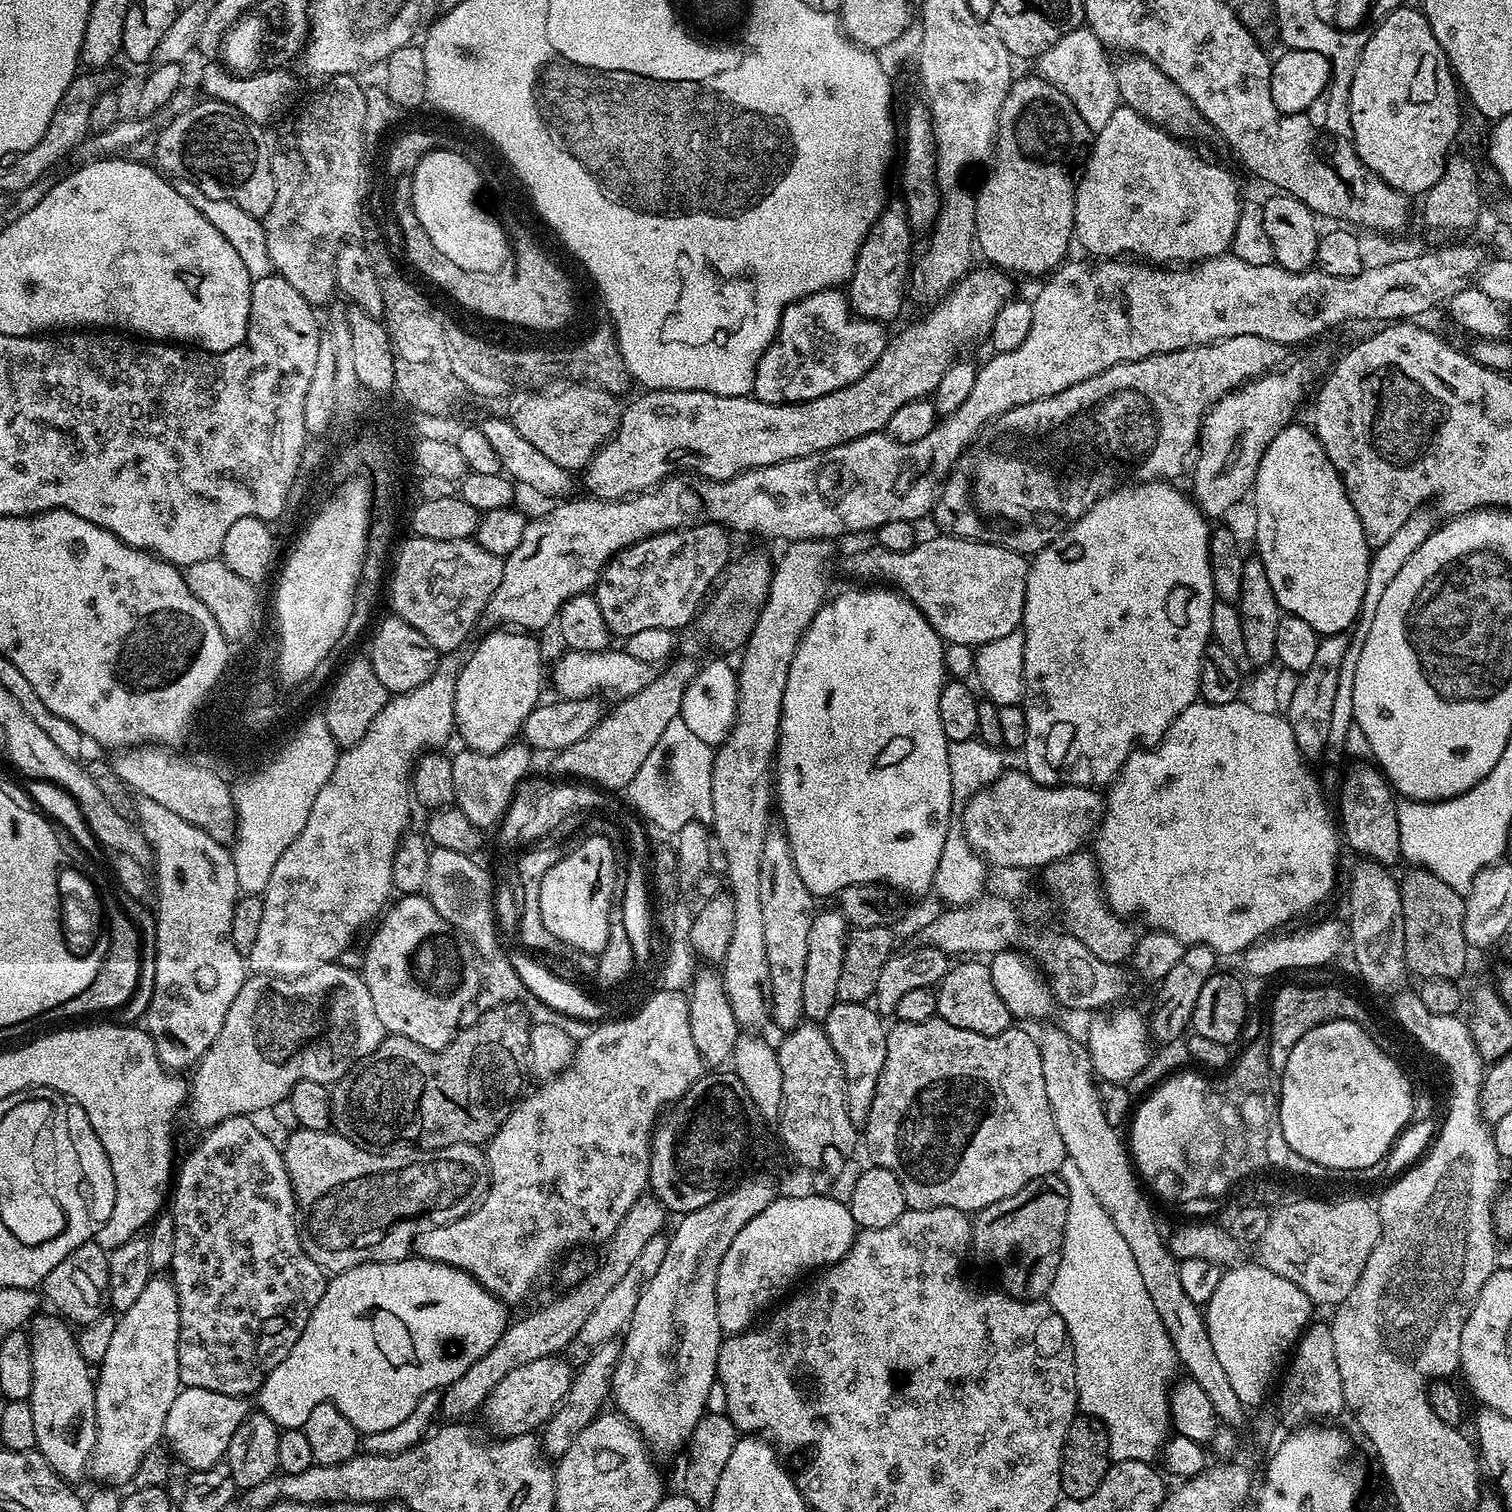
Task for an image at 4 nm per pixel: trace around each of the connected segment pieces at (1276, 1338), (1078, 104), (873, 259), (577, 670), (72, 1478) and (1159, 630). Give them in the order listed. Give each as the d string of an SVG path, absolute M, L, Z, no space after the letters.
M1245 1262L1229 1267L1204 1306L1205 1324L1214 1354L1245 1407L1258 1405L1282 1358L1295 1347L1311 1321L1314 1305L1294 1282L1264 1265Z
M1081 26L1058 38L1058 42L1050 46L1050 50L1046 50L1038 57L1039 75L1053 88L1064 92L1092 134L1100 132L1102 126L1110 122L1110 114L1117 112L1122 104L1118 82L1114 82L1113 61L1108 60L1107 55L1109 56L1109 53L1104 43L1094 35L1091 28Z
M889 203L858 250L852 279L846 284L849 305L863 320L889 322L903 310L906 285L910 280L910 265L914 260L912 239L914 233L908 225L908 213L903 203Z
M609 648L606 651L592 652L592 651L565 651L563 657L557 662L552 680L561 699L565 700L583 700L591 699L592 697L601 695L600 692L606 694L614 694L616 698L623 698L632 696L635 693L641 692L650 682L654 682L654 678L659 676L660 670L657 665L652 663L644 663L641 659L636 659L630 655L626 650L615 650Z
M37 1314L30 1321L30 1343L32 1346L32 1394L30 1403L34 1410L34 1434L36 1435L36 1448L44 1455L46 1462L57 1472L60 1477L69 1482L77 1482L83 1476L86 1476L86 1469L89 1467L92 1458L92 1448L96 1444L96 1386L94 1383L94 1372L88 1369L88 1364L84 1361L84 1356L80 1353L80 1348L76 1345L76 1340L72 1337L73 1329L69 1321L61 1318L59 1315L43 1316Z
M1167 479L1149 480L1147 482L1129 483L1129 488L1120 488L1117 492L1112 492L1109 496L1101 495L1096 503L1092 505L1092 509L1080 520L1075 520L1073 524L1067 525L1061 531L1057 540L1052 541L1040 552L1035 553L1031 557L1028 565L1028 581L1026 582L1026 594L1024 595L1024 619L1022 621L1022 631L1024 633L1024 698L1022 707L1025 714L1025 742L1022 747L1024 754L1023 767L1026 769L1032 781L1035 784L1043 784L1045 786L1103 786L1111 785L1112 781L1120 774L1120 768L1128 760L1128 756L1137 747L1136 744L1141 740L1141 745L1155 746L1159 744L1160 739L1164 737L1165 730L1172 725L1178 718L1178 714L1182 714L1182 710L1186 710L1186 706L1197 703L1200 694L1200 660L1204 656L1204 647L1210 643L1212 634L1212 608L1217 604L1216 591L1212 585L1210 578L1210 558L1208 557L1208 538L1210 535L1210 524L1206 519L1200 507L1196 505L1195 500L1184 496L1175 488L1174 485L1168 484Z

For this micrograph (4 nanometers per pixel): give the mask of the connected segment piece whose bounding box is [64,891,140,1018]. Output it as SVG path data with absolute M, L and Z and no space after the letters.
M103 893L102 907L108 929L108 952L100 961L94 982L90 982L90 986L86 986L86 990L77 995L80 1000L70 998L72 1004L68 1002L68 1008L64 1008L64 1012L74 1012L78 1018L85 1018L91 1012L112 1012L122 1007L140 984L140 936L136 933L136 924L116 905L114 893Z

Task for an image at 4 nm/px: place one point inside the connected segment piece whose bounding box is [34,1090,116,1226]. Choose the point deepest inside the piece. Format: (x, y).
(65, 1121)

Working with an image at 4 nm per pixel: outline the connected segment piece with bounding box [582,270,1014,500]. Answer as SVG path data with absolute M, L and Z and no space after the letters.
M988 270L992 272L976 272L969 271L968 275L962 277L954 287L948 291L948 295L939 301L924 316L924 320L920 320L917 324L912 324L909 328L901 330L897 336L893 335L889 339L888 345L882 350L882 354L878 358L875 366L868 371L865 376L858 378L858 382L854 382L850 386L842 386L842 390L834 390L830 394L826 394L822 398L814 398L807 400L801 404L767 404L761 400L757 400L755 396L749 394L747 396L723 396L722 394L714 394L713 392L703 392L702 390L670 390L669 388L661 388L659 390L648 390L640 396L632 405L625 407L620 413L620 424L616 427L616 432L612 438L602 445L598 451L593 454L588 465L583 469L584 484L589 488L591 495L597 500L623 500L631 498L639 493L655 489L664 480L667 480L677 474L692 474L688 472L697 472L697 477L705 480L726 480L731 476L738 476L742 472L751 472L753 468L761 468L762 466L770 466L771 464L781 464L787 460L797 460L803 456L813 456L819 452L829 452L834 446L845 444L851 440L862 438L866 434L874 434L875 432L884 432L890 422L890 417L898 411L898 406L906 406L906 402L914 402L915 400L923 400L931 397L936 391L938 382L942 382L942 374L946 374L946 370L951 364L956 363L960 352L967 344L972 344L975 340L991 337L992 327L994 326L994 318L998 318L998 310L1002 310L1002 306L1013 299L1012 292L1013 277L1003 270Z

